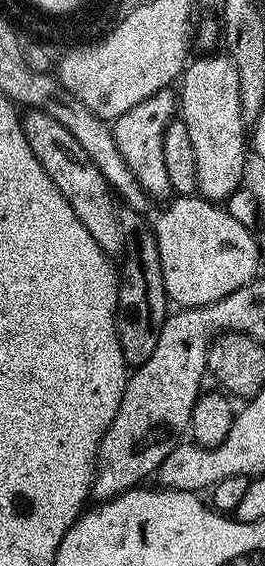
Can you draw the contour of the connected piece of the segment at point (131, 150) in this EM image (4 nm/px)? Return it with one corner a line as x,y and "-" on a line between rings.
167,88
148,96
136,108
128,108
124,116
113,119
112,129
116,148
120,148
120,156
124,156
124,164
134,173
139,186
146,191
151,199
165,199
171,193
168,184
168,172
164,169
164,132
170,127
176,114
176,94

